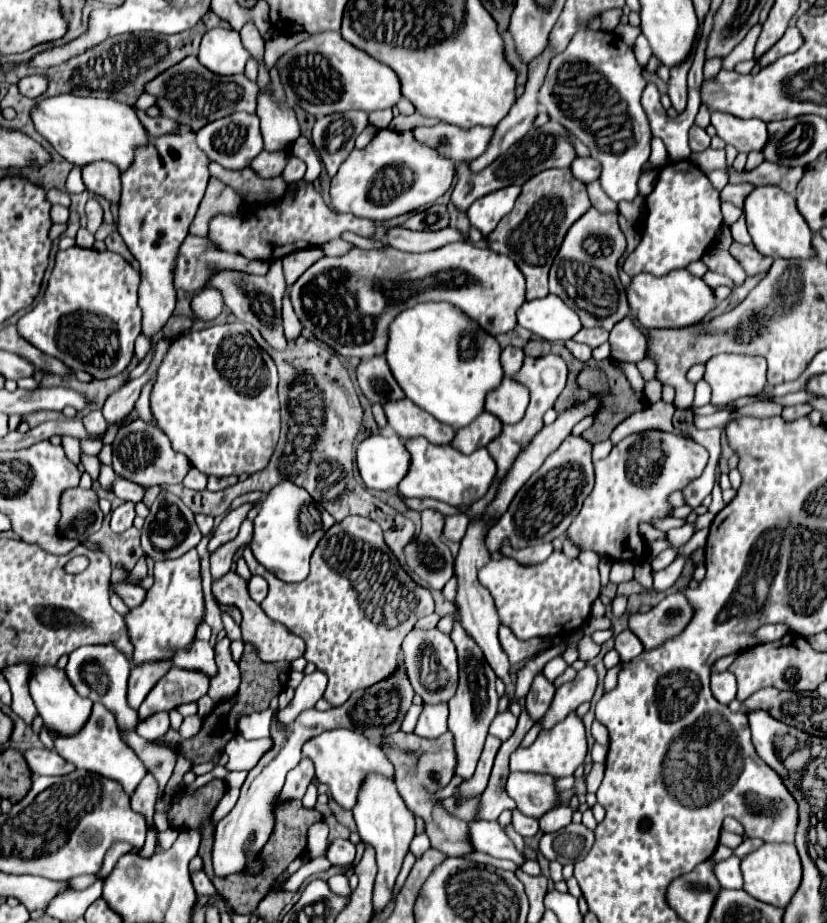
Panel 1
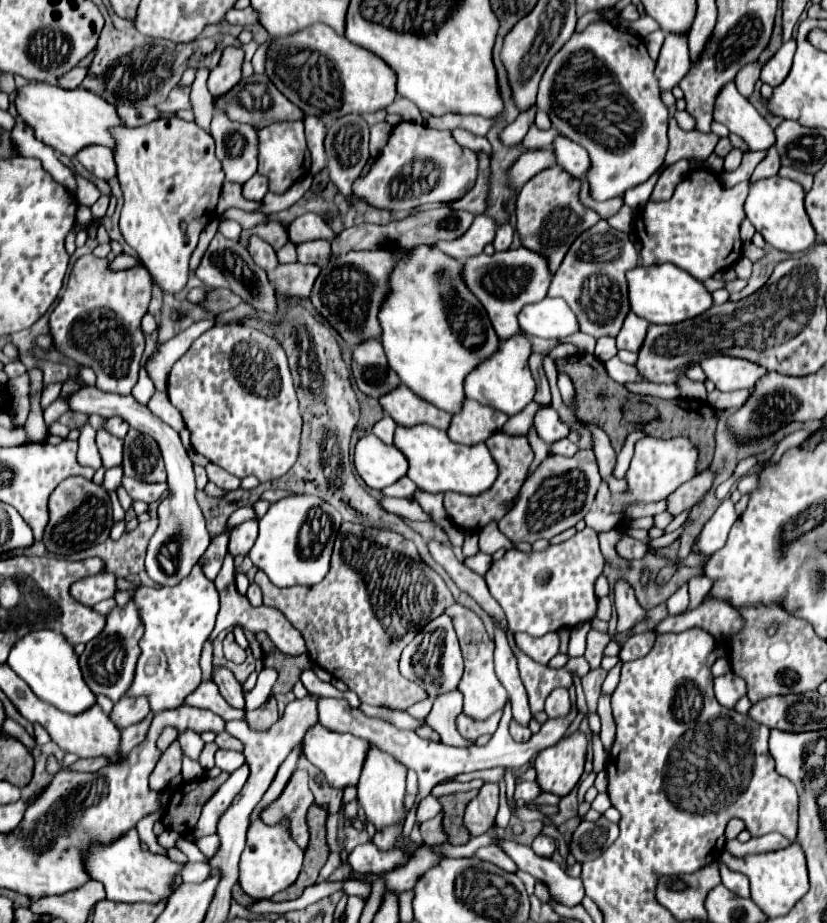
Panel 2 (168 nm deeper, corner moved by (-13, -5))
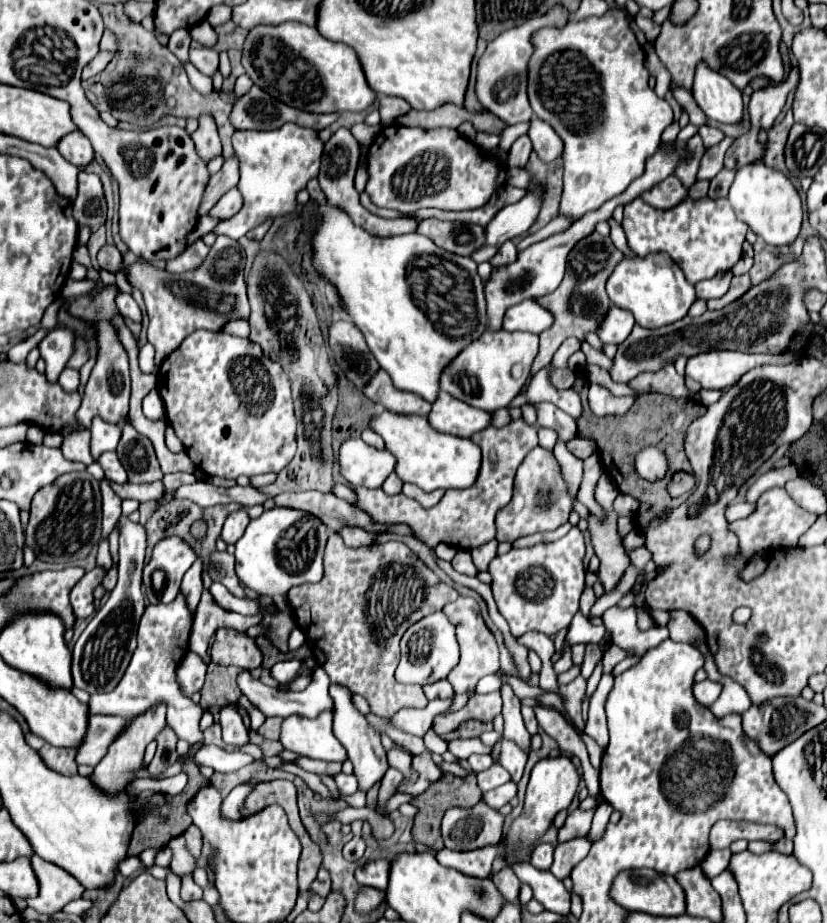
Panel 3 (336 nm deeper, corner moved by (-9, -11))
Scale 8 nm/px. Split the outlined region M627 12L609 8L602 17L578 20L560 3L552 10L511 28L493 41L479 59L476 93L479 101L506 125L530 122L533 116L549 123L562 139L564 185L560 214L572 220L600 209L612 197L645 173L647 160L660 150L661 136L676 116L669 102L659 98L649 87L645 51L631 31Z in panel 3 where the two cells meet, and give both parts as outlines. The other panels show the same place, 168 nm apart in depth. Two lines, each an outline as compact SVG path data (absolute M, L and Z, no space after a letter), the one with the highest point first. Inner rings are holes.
M560 3L552 10L540 16L529 19L528 22L511 28L493 41L488 42L486 51L479 59L476 77L476 93L479 101L501 119L506 125L515 125L521 122L530 122L533 118L533 108L530 107L528 96L528 71L530 56L534 52L533 36L541 28L562 28L569 22L569 11Z
M609 8L602 17L578 20L571 15L562 28L541 28L533 36L534 52L530 56L528 96L533 116L549 123L562 139L564 185L560 214L572 220L600 209L612 197L625 191L629 184L645 173L647 160L660 150L661 136L676 116L669 102L659 98L649 87L645 68L645 51L631 31L627 12Z

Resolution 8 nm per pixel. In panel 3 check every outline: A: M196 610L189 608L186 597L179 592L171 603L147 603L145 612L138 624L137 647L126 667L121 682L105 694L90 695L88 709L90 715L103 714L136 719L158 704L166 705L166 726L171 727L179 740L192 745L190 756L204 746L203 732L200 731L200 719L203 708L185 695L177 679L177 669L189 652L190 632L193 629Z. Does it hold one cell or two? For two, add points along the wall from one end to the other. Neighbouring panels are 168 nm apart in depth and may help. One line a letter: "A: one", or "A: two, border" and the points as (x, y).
A: one

